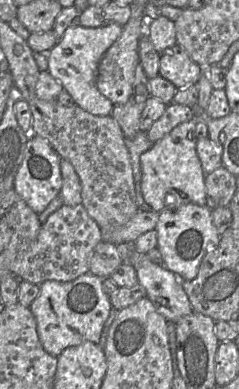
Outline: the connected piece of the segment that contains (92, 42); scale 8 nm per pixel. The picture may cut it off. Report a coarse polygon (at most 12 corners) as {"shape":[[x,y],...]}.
{"shape":[[123,26],[68,28],[47,53],[48,72],[97,116],[114,104],[97,70]]}

